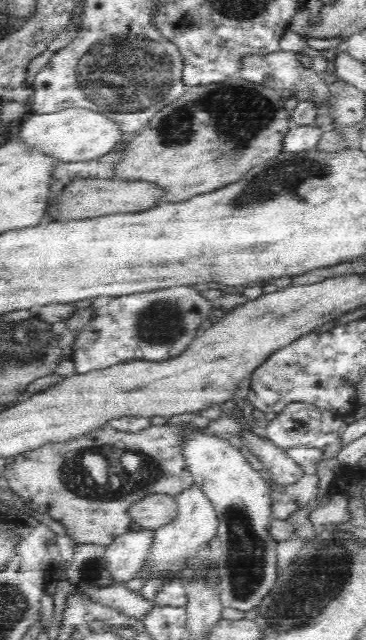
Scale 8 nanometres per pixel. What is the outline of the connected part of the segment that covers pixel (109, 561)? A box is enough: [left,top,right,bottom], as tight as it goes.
[104,530,151,584]

